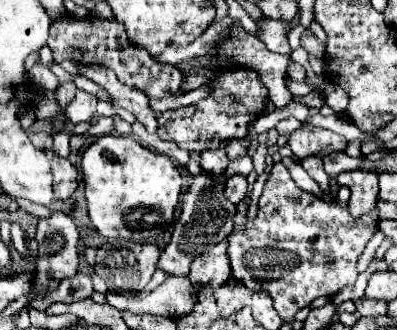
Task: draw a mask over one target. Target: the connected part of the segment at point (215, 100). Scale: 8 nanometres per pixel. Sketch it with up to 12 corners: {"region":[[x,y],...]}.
{"region":[[208,53],[212,93],[158,115],[158,135],[202,153],[266,111],[260,75]]}

